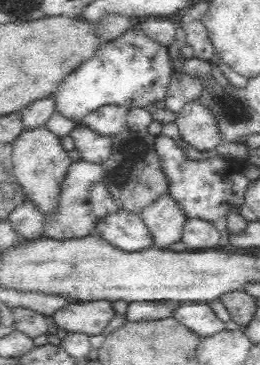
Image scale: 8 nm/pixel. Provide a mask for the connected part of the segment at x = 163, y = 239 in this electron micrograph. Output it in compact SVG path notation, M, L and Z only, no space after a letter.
M169 193L162 194L146 205L139 218L153 236L153 248L159 249L179 241L187 221L180 202Z

